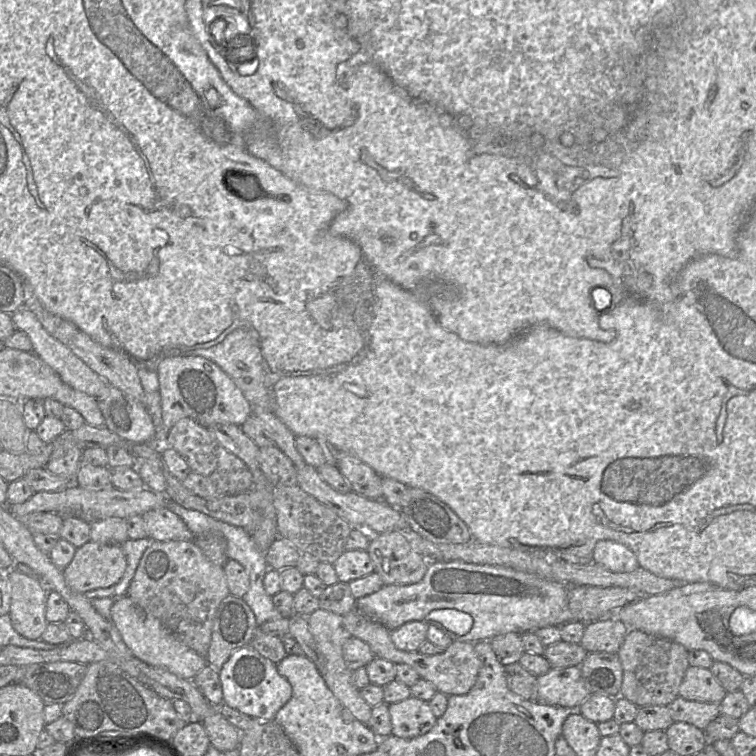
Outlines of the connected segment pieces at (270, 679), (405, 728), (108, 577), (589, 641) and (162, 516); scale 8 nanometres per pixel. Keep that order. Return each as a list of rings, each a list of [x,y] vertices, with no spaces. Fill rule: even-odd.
[[[250,645],[234,651],[219,670],[223,703],[258,721],[274,720],[276,713],[290,700],[292,687],[279,675],[276,664],[262,657]]]
[[[413,696],[388,705],[388,709],[392,735],[403,739],[412,739],[426,734],[437,721],[429,703]]]
[[[88,541],[76,549],[70,564],[62,570],[68,587],[79,594],[115,585],[126,569],[121,544]]]
[[[608,616],[585,624],[580,644],[588,652],[617,653],[628,632],[621,620]]]
[[[167,508],[150,510],[141,516],[147,538],[154,541],[193,541],[195,537],[184,521]]]

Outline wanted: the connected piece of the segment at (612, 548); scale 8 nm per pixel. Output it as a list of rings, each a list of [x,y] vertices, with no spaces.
[[[608,539],[595,544],[592,560],[613,572],[632,572],[639,567],[636,555],[629,548]]]

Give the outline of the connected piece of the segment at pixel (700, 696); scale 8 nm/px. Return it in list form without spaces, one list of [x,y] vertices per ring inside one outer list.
[[[690,665],[679,687],[678,695],[690,701],[720,703],[726,693],[710,668]]]

